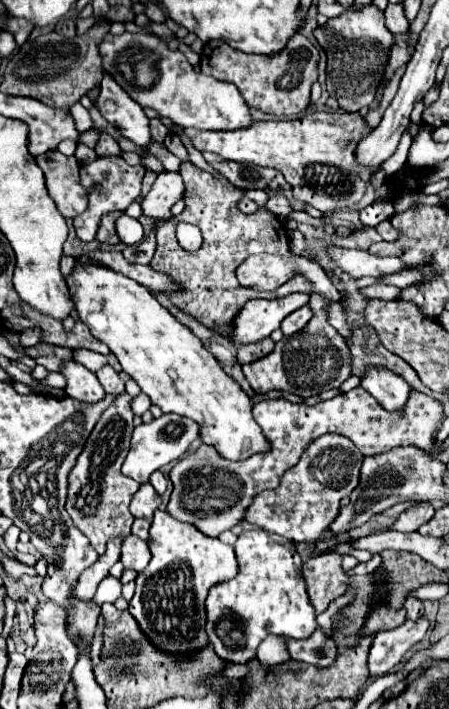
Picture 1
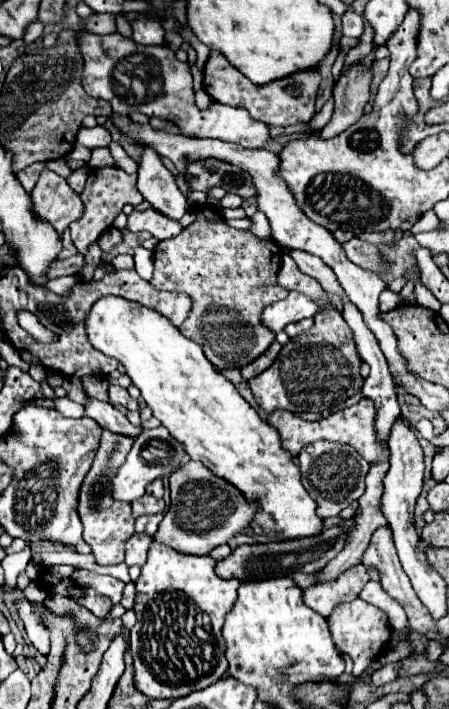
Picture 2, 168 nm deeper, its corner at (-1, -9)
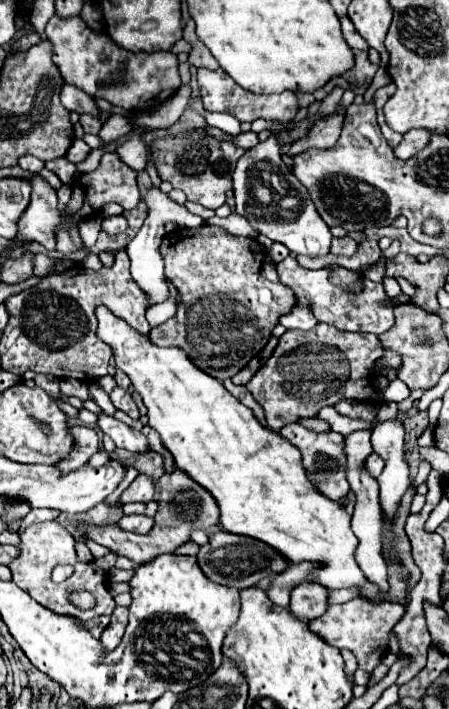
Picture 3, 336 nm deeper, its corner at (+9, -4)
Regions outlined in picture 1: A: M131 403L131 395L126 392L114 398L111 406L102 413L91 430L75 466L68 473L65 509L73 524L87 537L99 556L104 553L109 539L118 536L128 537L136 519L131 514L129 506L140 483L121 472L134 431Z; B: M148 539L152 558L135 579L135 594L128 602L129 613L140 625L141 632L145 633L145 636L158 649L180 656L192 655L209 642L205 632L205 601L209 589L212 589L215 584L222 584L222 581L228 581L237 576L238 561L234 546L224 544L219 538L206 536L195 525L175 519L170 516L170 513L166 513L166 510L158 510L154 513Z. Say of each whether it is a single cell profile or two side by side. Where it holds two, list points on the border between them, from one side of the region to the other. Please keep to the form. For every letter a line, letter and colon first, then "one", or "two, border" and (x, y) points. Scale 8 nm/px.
A: one
B: one

